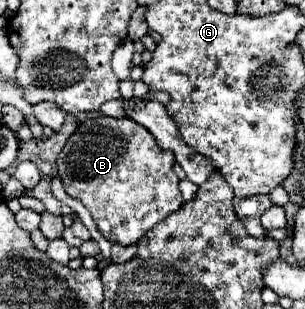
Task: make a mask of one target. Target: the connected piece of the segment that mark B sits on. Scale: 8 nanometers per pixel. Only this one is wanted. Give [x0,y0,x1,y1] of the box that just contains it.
[57,116,181,246]

